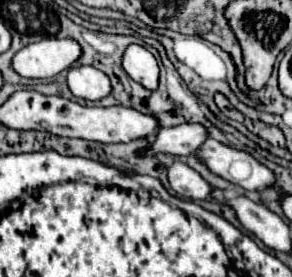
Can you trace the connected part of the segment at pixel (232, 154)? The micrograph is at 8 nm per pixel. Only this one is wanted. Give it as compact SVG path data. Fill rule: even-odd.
M208 139L198 155L212 173L244 187L246 191L264 191L276 185L274 171L256 161L248 151L240 151L216 139Z

